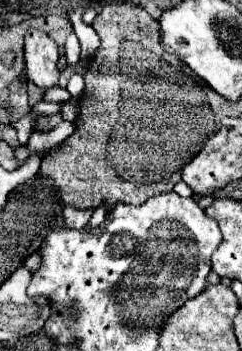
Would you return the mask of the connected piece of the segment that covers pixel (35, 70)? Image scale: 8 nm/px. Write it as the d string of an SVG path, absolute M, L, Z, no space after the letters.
M29 29L25 35L25 67L29 69L27 79L41 89L57 85L57 59L59 45L57 41L39 29Z

